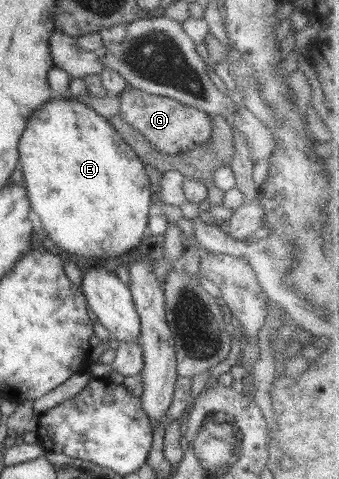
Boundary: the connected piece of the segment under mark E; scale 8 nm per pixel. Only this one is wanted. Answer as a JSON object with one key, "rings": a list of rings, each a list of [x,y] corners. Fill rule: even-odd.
{"rings":[[[68,96],[46,101],[29,116],[27,124],[20,132],[17,143],[18,165],[22,172],[23,185],[26,190],[31,208],[40,219],[40,224],[48,243],[54,243],[60,250],[83,258],[111,258],[119,256],[143,241],[148,234],[147,217],[149,212],[149,196],[152,193],[151,184],[142,160],[133,152],[133,149],[121,138],[121,135],[108,123],[106,117],[95,112],[90,106],[81,104],[77,100],[69,100]]]}

